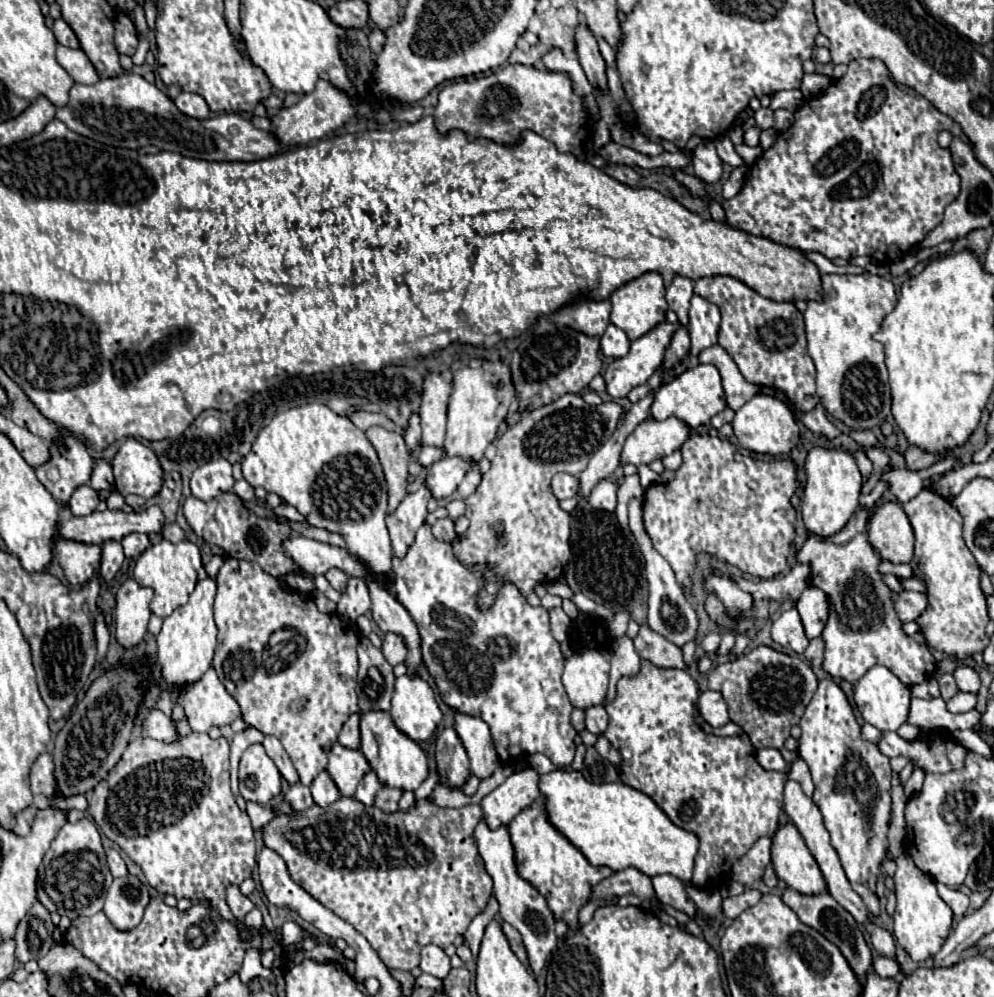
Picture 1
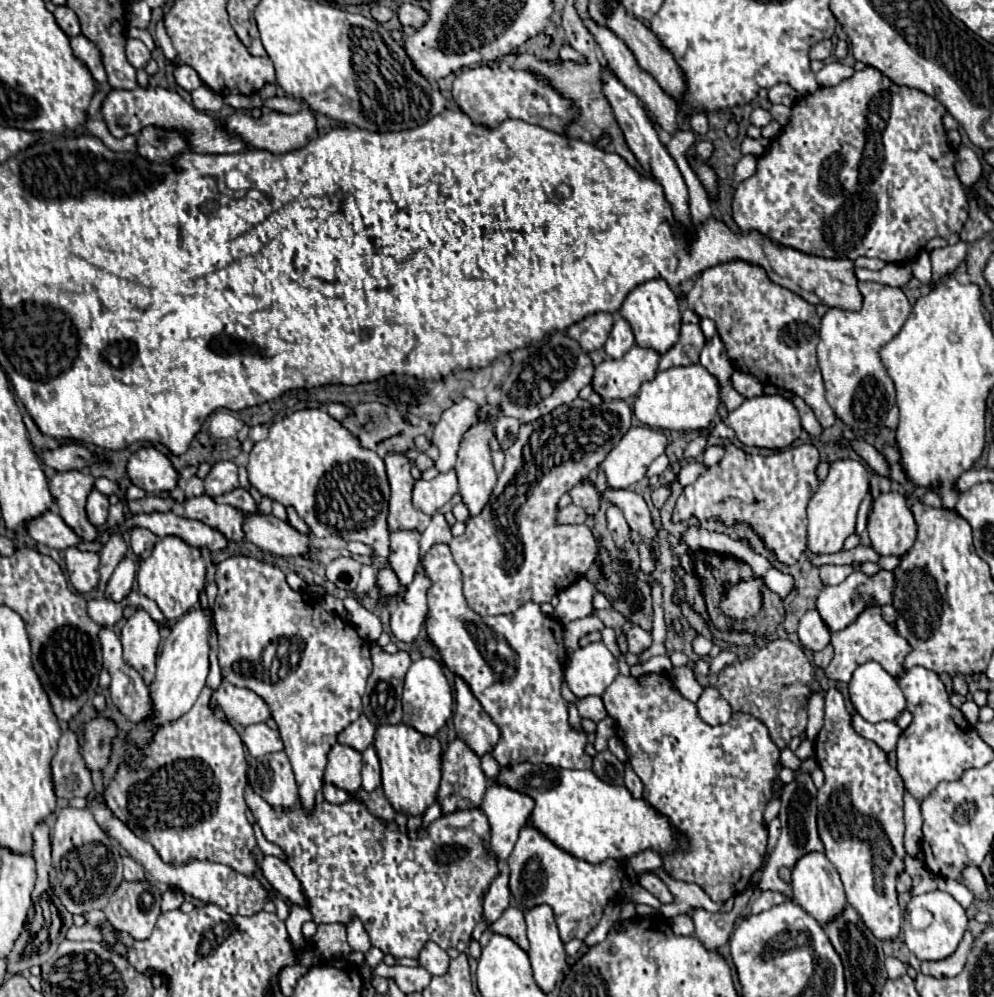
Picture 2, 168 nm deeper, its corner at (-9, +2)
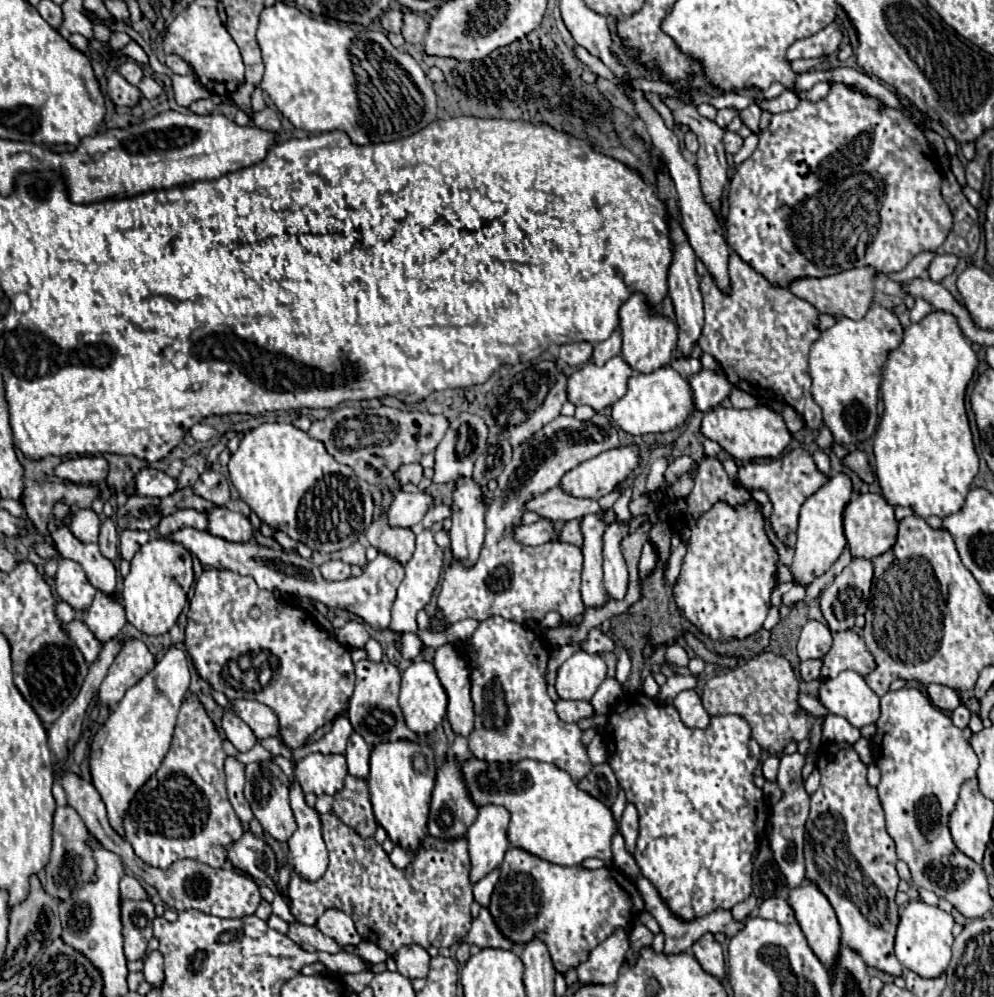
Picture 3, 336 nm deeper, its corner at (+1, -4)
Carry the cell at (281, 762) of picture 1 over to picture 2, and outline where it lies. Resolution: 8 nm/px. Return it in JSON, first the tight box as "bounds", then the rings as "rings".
{"bounds":[243,724,283,756],"rings":[[[267,724],[247,726],[245,734],[243,734],[243,742],[253,756],[265,756],[265,754],[283,750],[283,742],[279,738],[279,732],[271,730]]]}

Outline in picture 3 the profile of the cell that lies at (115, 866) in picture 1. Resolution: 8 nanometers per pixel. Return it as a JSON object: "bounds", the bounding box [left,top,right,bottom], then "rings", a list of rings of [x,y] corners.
{"bounds":[121,874,147,900],"rings":[[[131,874],[123,876],[121,880],[121,896],[127,900],[147,900],[147,892],[143,890],[143,886],[139,884],[139,880]]]}

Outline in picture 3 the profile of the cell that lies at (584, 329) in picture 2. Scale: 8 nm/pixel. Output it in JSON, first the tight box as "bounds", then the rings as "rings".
{"bounds":[559,342,593,366],"rings":[[[579,342],[579,344],[565,344],[559,350],[559,358],[569,364],[569,366],[581,366],[591,358],[593,346],[589,342]]]}

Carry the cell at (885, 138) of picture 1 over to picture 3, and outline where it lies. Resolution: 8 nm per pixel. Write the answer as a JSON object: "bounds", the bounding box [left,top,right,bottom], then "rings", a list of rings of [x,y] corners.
{"bounds":[727,84,953,288],"rings":[[[833,84],[827,98],[823,98],[819,102],[801,100],[795,110],[773,114],[769,126],[759,132],[759,144],[757,144],[755,152],[737,168],[735,176],[731,178],[731,188],[729,188],[727,244],[753,270],[761,272],[761,276],[765,276],[771,284],[777,284],[779,288],[787,288],[791,282],[795,282],[799,278],[833,276],[833,274],[839,274],[843,270],[857,268],[857,266],[873,266],[877,272],[883,272],[883,274],[901,272],[913,260],[913,256],[917,256],[925,250],[935,252],[945,242],[947,234],[951,232],[953,216],[941,196],[941,172],[933,158],[933,150],[927,144],[923,132],[909,118],[905,118],[903,112],[893,110],[893,108],[883,108],[883,112],[879,112],[879,106],[881,106],[881,102],[875,98],[863,96],[845,84]]]}

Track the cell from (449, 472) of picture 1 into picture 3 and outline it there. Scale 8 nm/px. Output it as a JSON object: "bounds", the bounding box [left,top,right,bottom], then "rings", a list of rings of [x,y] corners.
{"bounds":[387,492,431,528],"rings":[[[397,492],[387,510],[389,526],[393,526],[393,528],[415,526],[417,522],[421,522],[425,512],[429,510],[429,504],[431,504],[431,496],[427,496],[425,492],[419,492],[419,494]]]}

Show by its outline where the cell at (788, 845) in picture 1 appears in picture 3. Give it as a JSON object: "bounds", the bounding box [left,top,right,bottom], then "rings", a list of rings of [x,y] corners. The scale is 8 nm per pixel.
{"bounds":[789,880,841,968],"rings":[[[805,880],[799,888],[793,888],[789,892],[789,904],[795,910],[795,918],[805,932],[805,938],[813,950],[813,954],[825,964],[825,968],[833,968],[833,960],[837,960],[837,948],[841,948],[841,928],[837,924],[837,916],[829,904],[829,900],[819,892],[815,884]]]}

